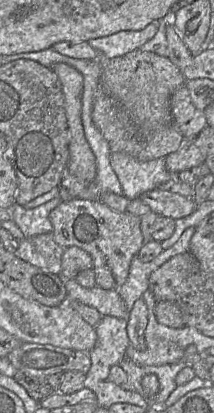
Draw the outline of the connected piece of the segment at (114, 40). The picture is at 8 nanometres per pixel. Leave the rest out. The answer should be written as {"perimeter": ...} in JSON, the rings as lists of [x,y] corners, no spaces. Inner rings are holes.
{"perimeter":[[[155,20],[139,31],[119,31],[88,42],[99,52],[100,57],[111,59],[139,49],[156,35],[158,29],[159,20]]]}

